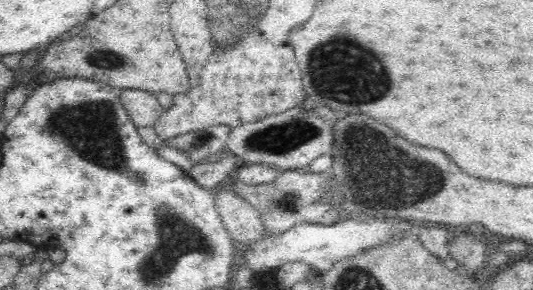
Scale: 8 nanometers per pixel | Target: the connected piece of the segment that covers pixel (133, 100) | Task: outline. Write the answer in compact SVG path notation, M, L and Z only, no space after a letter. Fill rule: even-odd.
M122 90L118 91L118 95L137 127L153 126L163 114L164 109L156 94L141 90Z

